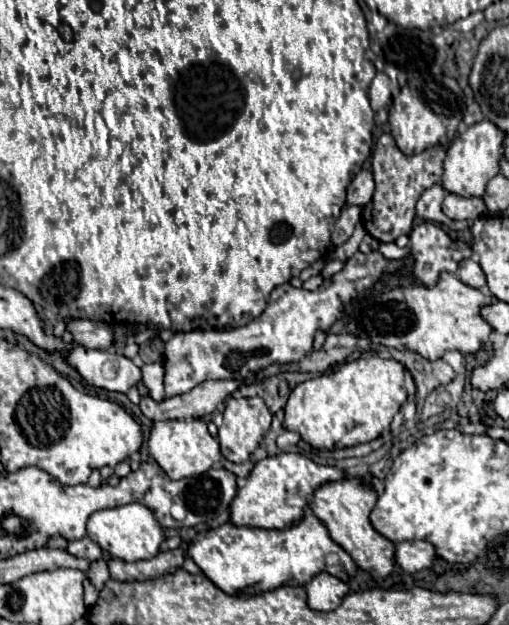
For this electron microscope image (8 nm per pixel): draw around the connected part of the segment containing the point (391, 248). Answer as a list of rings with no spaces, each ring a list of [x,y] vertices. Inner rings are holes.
[[[394,242],[381,243],[378,251],[387,259],[399,259],[411,251],[411,245],[407,245],[405,248],[399,248]]]

